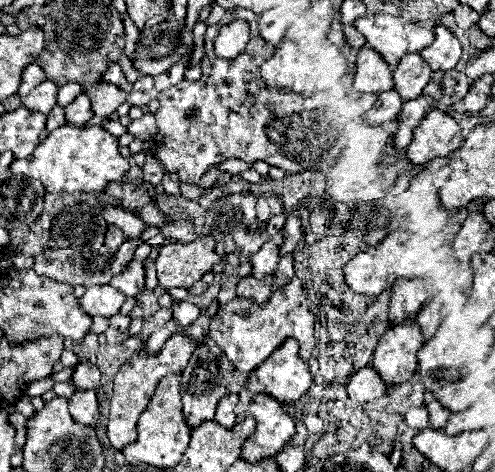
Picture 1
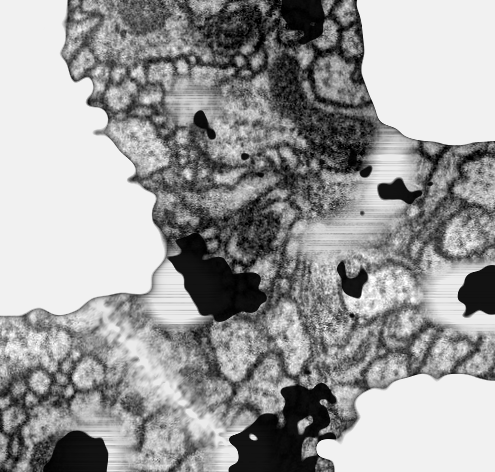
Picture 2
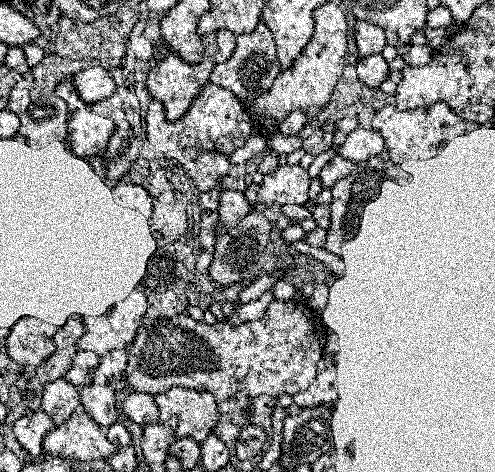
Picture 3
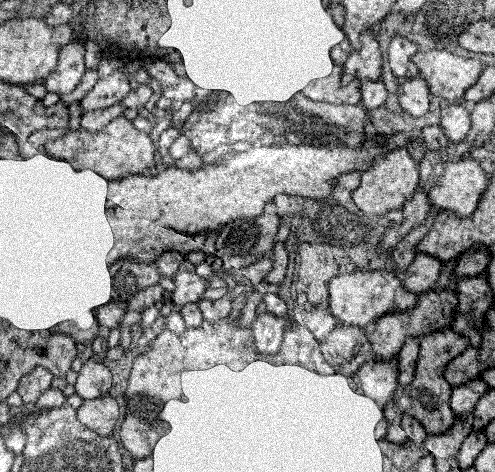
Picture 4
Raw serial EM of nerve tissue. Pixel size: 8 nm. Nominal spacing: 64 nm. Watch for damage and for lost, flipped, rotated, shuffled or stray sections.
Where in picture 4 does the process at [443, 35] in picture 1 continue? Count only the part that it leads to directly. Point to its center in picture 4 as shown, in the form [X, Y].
[490, 79]

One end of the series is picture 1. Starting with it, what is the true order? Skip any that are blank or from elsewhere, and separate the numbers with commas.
1, 3, 2, 4

